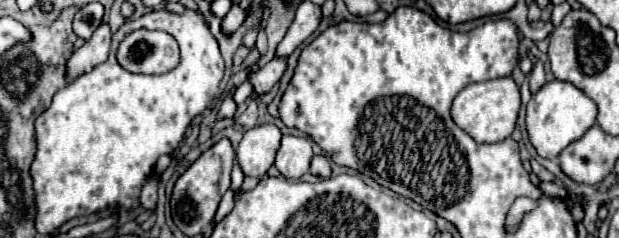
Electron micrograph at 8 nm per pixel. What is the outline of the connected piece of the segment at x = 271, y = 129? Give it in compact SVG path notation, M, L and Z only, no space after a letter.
M259 124L245 132L237 146L237 162L245 176L265 176L281 146L281 130L275 124Z

